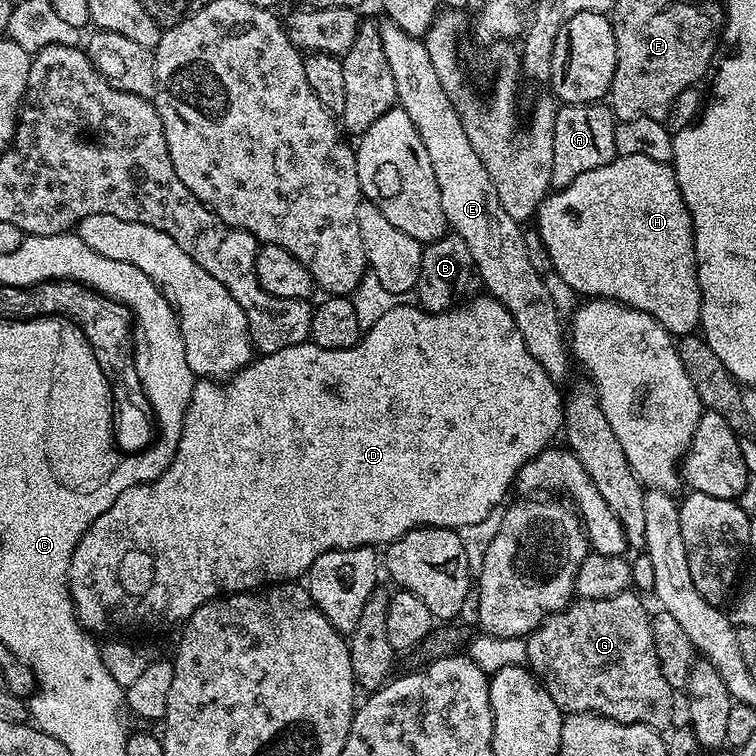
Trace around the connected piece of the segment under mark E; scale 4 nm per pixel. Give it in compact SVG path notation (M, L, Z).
M390 19L380 24L382 51L386 53L386 62L390 62L390 74L394 74L394 90L399 107L410 114L410 122L414 122L414 130L426 145L430 154L430 162L434 166L434 178L438 178L438 194L442 198L442 214L445 225L455 235L470 246L472 263L478 273L478 280L485 284L487 295L496 297L506 306L506 310L514 318L514 326L518 326L518 334L522 334L522 342L526 350L552 380L563 382L568 376L568 360L570 348L566 343L566 328L560 325L562 316L556 311L554 301L547 290L545 277L530 262L530 254L524 241L525 229L506 210L502 210L502 202L498 202L498 190L494 190L494 182L490 174L486 174L486 166L474 154L474 146L470 146L470 138L466 138L466 130L462 126L462 118L458 110L450 102L438 73L434 71L434 62L430 62L430 50L426 50L423 39L406 34Z

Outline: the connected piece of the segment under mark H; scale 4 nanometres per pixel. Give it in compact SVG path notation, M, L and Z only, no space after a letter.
M643 154L617 156L606 166L598 166L598 170L586 170L586 174L578 174L570 186L553 191L544 197L534 217L535 231L540 233L546 254L550 254L552 272L561 276L566 285L584 298L603 298L617 300L620 304L630 306L634 310L642 310L650 314L673 337L693 335L700 326L700 287L696 277L696 251L694 250L694 234L692 233L692 219L688 213L686 202L682 198L682 190L678 186L678 178L671 163L654 162L654 158L645 158Z

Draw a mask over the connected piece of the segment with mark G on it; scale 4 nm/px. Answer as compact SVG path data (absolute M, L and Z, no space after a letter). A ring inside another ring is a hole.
M632 590L622 594L614 594L614 598L606 598L605 600L582 600L576 598L563 612L553 612L535 630L528 633L526 637L527 667L532 675L539 680L542 687L550 694L550 698L554 698L554 702L560 707L561 712L565 714L592 712L596 716L605 716L623 724L644 724L647 728L655 728L657 730L668 730L673 727L672 715L676 712L676 700L672 697L675 696L674 690L670 686L670 682L666 682L666 678L662 678L662 666L658 666L658 654L654 650L654 634L652 633L650 612L644 609L644 604L639 599L643 600Z

